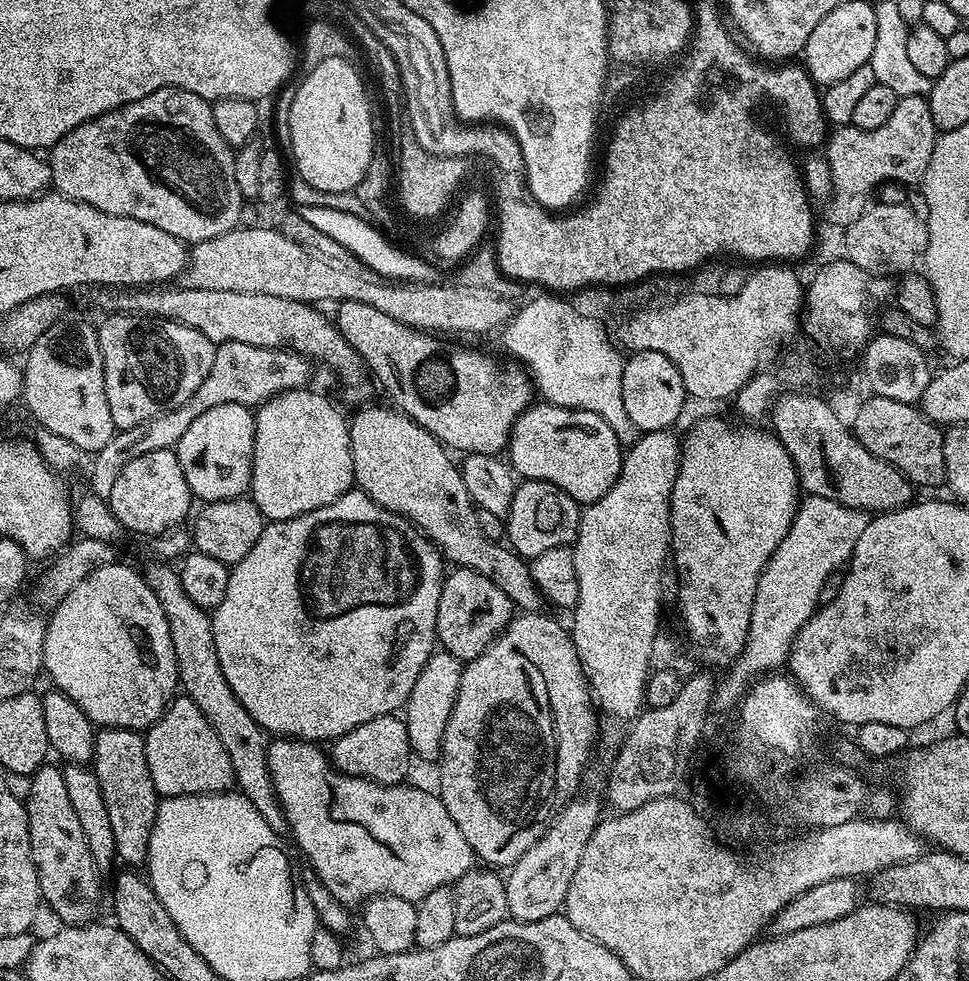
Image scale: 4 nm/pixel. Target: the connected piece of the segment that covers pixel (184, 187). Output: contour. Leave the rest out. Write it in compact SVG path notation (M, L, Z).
M166 87L154 90L154 94L146 94L146 98L138 98L138 102L130 102L123 104L121 108L103 112L98 118L88 120L82 126L70 130L70 134L61 138L47 153L48 168L52 171L51 187L61 192L66 198L81 200L83 204L94 206L106 214L129 216L138 218L138 222L150 222L150 226L158 226L158 230L166 230L166 234L174 234L174 238L183 240L188 246L201 244L210 238L218 238L218 234L226 234L240 224L242 197L238 190L238 182L234 182L234 152L223 140L218 132L218 127L214 124L212 107L209 101L190 90Z

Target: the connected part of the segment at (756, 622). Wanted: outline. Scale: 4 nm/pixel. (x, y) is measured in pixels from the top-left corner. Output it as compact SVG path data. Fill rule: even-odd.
M805 495L799 501L786 538L782 538L758 578L748 641L730 668L736 698L743 697L750 685L765 674L775 673L787 665L796 635L816 613L818 594L822 594L826 578L835 575L839 567L851 559L854 546L870 520L869 513L843 506L830 498Z

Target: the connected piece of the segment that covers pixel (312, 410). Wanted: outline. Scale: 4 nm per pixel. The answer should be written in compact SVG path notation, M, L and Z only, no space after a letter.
M312 391L280 393L255 409L250 498L262 510L265 521L298 518L298 514L330 506L353 487L349 421L322 393Z

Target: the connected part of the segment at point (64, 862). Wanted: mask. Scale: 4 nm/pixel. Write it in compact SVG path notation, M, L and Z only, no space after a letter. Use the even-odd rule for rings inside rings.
M45 762L31 777L30 794L26 801L28 829L43 903L52 907L61 925L93 923L97 919L96 911L100 908L100 874L90 854L90 846L86 843L86 833L66 794L62 771L51 762Z

